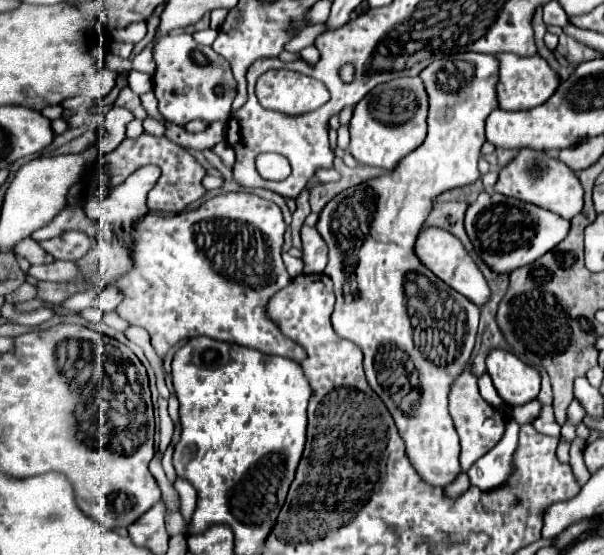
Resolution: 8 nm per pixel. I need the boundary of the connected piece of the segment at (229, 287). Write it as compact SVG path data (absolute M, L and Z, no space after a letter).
M226 193L216 195L208 201L204 201L196 209L188 209L176 215L156 215L148 211L144 217L136 221L136 225L130 231L122 231L122 237L118 235L118 229L112 225L102 225L90 217L86 217L82 207L66 205L48 225L40 227L32 233L34 241L60 237L66 231L82 231L86 233L92 243L100 235L106 233L108 239L128 243L132 269L118 277L112 285L124 293L122 303L116 307L116 313L126 319L128 323L140 325L150 333L152 347L158 353L158 357L164 357L172 345L176 345L182 339L206 335L220 341L234 341L238 345L256 347L266 355L280 355L290 357L292 361L302 361L306 357L304 349L284 337L278 327L264 315L266 301L278 291L284 289L290 279L286 273L286 267L282 263L280 247L284 243L284 231L286 223L282 219L282 211L276 203L266 201L252 193Z

